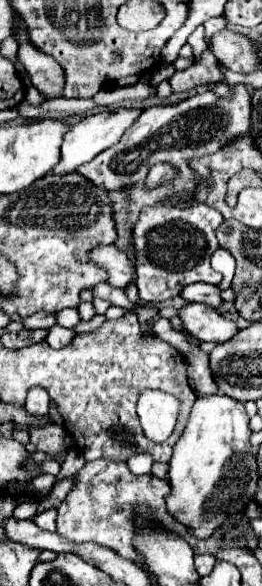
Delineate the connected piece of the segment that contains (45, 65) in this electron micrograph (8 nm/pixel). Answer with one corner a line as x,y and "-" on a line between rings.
19,19
19,31
17,31
17,35
19,35
19,39
21,39
19,61
25,65
31,83
33,83
47,99
61,97
63,87
65,87
65,75
63,75
61,65
59,65
51,55
45,55
45,53
37,51
37,49
27,41
27,29
25,29
25,25
23,25
21,19

